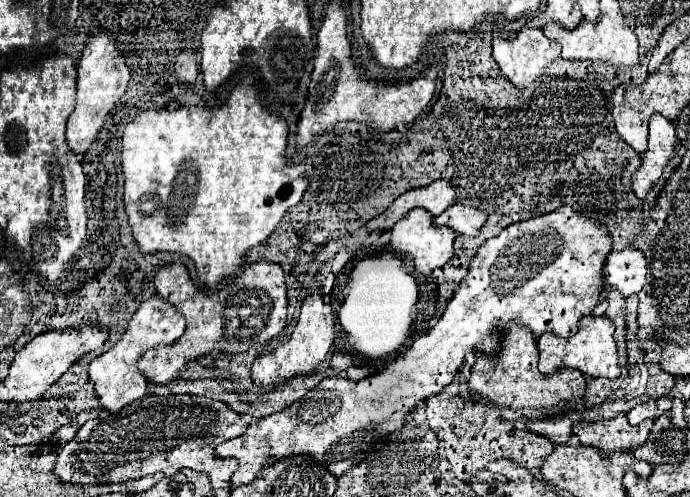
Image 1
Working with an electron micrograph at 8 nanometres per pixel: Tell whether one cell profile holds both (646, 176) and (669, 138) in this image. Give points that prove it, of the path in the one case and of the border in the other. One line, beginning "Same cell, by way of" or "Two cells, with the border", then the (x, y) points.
Same cell, by way of (660, 154), (669, 150)

